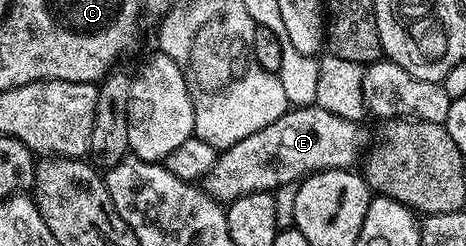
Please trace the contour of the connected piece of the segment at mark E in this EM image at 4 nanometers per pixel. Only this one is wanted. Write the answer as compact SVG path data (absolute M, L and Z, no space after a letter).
M318 106L292 107L284 116L277 118L277 122L269 122L265 130L257 130L257 134L249 134L249 138L241 138L241 142L222 149L215 157L213 170L209 170L209 174L203 177L201 187L211 199L230 202L245 194L274 193L276 190L286 189L313 172L323 171L324 168L350 169L354 165L351 163L360 159L361 149L364 147L363 136L358 127L360 125L356 121L338 117L337 114L331 114L329 110Z

